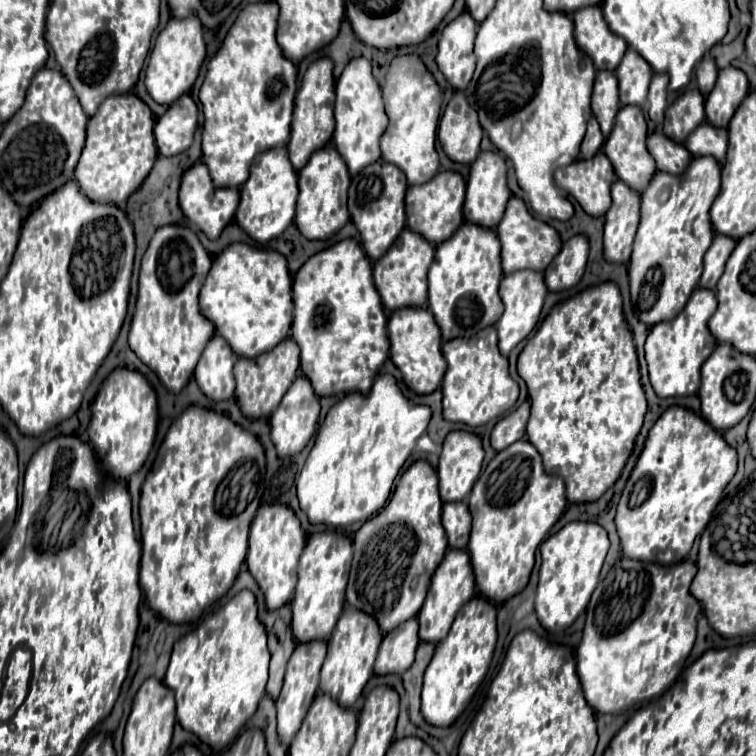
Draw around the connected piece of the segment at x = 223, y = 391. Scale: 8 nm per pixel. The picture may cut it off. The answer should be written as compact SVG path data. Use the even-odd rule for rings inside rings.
M215 334L207 348L203 350L199 364L195 368L195 380L201 388L201 392L215 400L229 400L235 392L235 378L233 378L233 366L237 362L237 356L233 354L231 346Z

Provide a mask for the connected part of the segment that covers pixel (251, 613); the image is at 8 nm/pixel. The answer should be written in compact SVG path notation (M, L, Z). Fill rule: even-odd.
M241 590L219 612L207 616L201 626L173 646L165 684L175 692L179 724L199 736L213 750L233 742L241 726L255 714L267 684L267 634L257 620L255 596Z

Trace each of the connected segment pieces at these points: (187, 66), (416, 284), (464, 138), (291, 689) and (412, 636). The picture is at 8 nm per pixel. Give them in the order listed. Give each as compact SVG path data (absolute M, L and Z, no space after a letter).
M197 16L189 18L171 18L165 30L157 36L155 46L149 54L149 64L145 70L145 86L149 96L161 104L169 106L177 102L181 94L187 94L199 76L199 68L205 60L205 40L203 40L203 26Z
M405 228L393 246L387 250L387 254L373 264L373 280L375 288L383 300L383 306L387 310L399 310L401 306L425 306L427 304L427 270L433 262L435 248L421 238L419 234Z
M455 92L439 122L439 142L449 160L473 164L483 138L477 112L469 106L463 92Z
M309 642L309 644L297 644L289 664L287 664L287 674L285 674L285 684L283 690L277 698L277 732L279 740L283 746L289 746L289 742L295 738L297 730L301 728L301 722L317 694L319 686L319 672L323 666L327 654L327 644L325 642Z
M411 618L391 630L383 642L381 650L377 654L375 662L375 674L385 676L385 674L403 674L405 670L411 668L415 660L415 650L419 644L419 622L417 618Z

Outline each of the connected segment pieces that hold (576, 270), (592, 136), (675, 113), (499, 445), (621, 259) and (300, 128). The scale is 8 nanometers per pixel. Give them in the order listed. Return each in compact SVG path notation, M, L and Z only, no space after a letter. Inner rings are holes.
M573 236L563 244L557 258L545 270L545 284L549 292L569 290L579 284L587 266L589 244L585 236Z
M595 118L589 120L589 126L587 126L587 134L585 134L585 140L581 144L581 158L593 158L593 154L597 154L603 146L603 134L599 130L599 124Z
M689 90L681 94L673 106L667 108L665 114L665 126L663 134L671 138L677 144L683 144L685 138L705 122L705 110L703 110L705 98L701 96L699 90Z
M523 402L517 410L513 410L509 416L499 420L491 432L491 446L501 452L513 442L521 440L525 436L525 426L529 420L529 402Z
M617 180L611 186L611 208L605 214L605 260L607 262L617 262L617 264L627 264L631 258L631 246L635 240L635 232L639 226L639 194L631 190L627 184Z
M321 58L315 64L311 64L309 70L305 72L301 90L297 92L297 98L295 98L291 140L289 140L289 160L295 170L301 170L301 166L309 162L309 154L313 154L313 150L319 150L321 146L325 146L325 142L331 142L331 136L335 130L333 102L335 102L333 64L329 58Z

